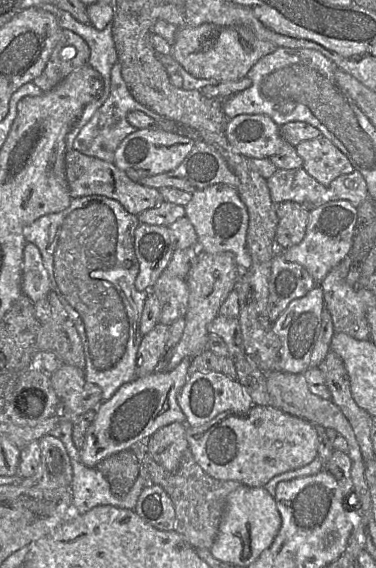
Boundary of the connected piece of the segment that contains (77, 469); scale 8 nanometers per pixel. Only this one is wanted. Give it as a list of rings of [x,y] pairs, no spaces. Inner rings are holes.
[[[61,421],[60,424],[50,433],[54,437],[57,437],[65,446],[68,456],[71,461],[73,469],[73,480],[71,483],[72,493],[72,513],[84,514],[92,508],[100,505],[111,505],[124,509],[134,510],[138,501],[138,498],[144,489],[143,479],[139,475],[134,485],[125,497],[116,497],[110,489],[110,484],[95,467],[88,467],[81,461],[80,451],[75,446],[72,438],[73,423],[71,421]]]

